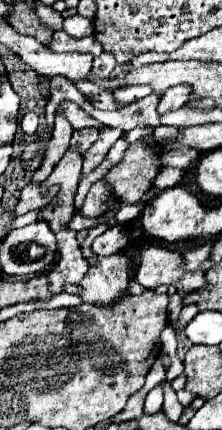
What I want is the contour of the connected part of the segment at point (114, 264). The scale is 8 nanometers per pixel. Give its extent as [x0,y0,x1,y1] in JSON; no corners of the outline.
[79,254,129,306]

